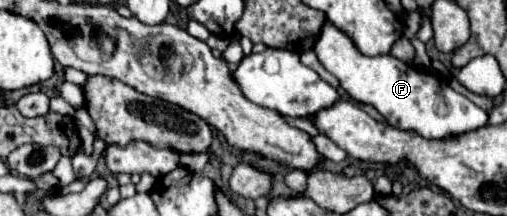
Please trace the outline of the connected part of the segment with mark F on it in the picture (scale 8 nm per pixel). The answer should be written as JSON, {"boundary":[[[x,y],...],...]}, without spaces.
{"boundary":[[[328,22],[314,44],[314,52],[324,68],[340,80],[340,86],[354,100],[372,104],[394,128],[414,130],[424,138],[446,138],[482,128],[488,122],[488,114],[466,96],[454,92],[446,78],[436,76],[430,70],[420,70],[394,56],[360,56],[360,52],[352,48],[352,40],[348,40],[342,32],[336,32],[336,28]]]}

